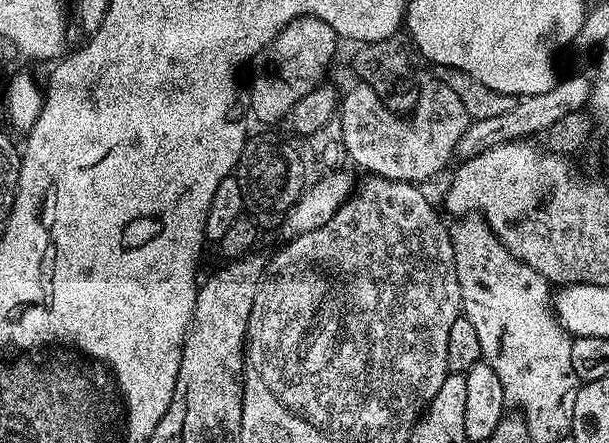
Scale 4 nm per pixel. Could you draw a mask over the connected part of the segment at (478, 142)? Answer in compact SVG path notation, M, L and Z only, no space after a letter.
M582 74L576 75L575 78L566 78L563 82L561 79L555 81L554 86L548 92L519 97L515 107L508 112L501 113L500 116L471 121L464 132L464 136L460 136L458 141L457 157L465 160L484 153L496 144L530 140L535 136L545 135L546 130L552 128L552 124L556 124L556 120L561 120L561 118L572 112L582 110L589 103L590 84L591 79L587 75L585 78Z

